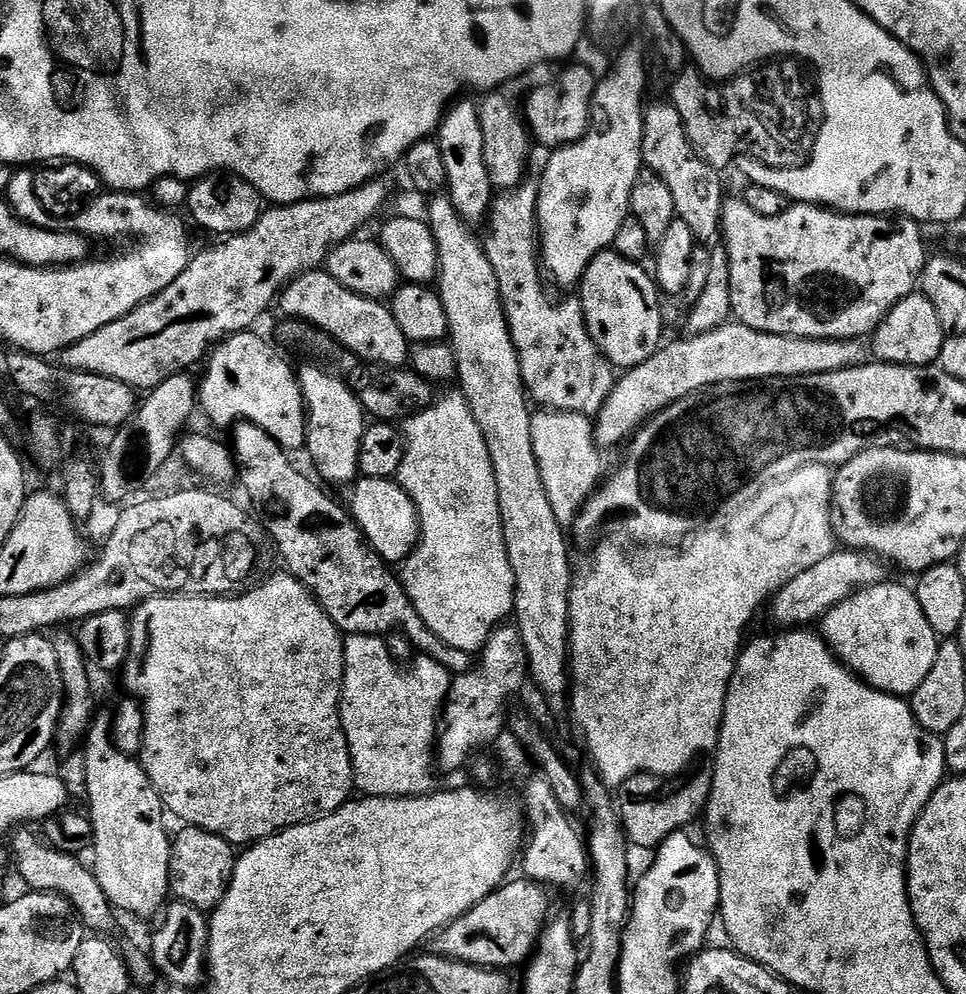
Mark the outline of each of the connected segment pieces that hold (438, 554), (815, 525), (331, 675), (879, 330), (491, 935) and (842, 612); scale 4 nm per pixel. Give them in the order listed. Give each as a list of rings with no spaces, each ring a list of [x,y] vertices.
[[[453,390],[444,397],[423,408],[416,415],[407,417],[402,424],[402,439],[404,442],[404,457],[398,466],[394,477],[400,488],[406,492],[418,510],[420,519],[420,540],[416,548],[409,554],[407,560],[402,565],[402,583],[404,593],[410,598],[410,602],[418,610],[422,622],[426,622],[428,629],[442,642],[454,646],[463,652],[473,654],[479,653],[492,633],[505,623],[504,620],[513,615],[514,594],[516,593],[516,583],[514,582],[514,570],[510,570],[510,554],[506,554],[506,542],[504,541],[504,527],[502,526],[502,514],[498,506],[498,482],[494,482],[494,466],[490,462],[490,450],[486,450],[486,438],[482,438],[482,430],[478,422],[474,422],[474,414],[470,414],[470,406],[466,402],[463,392]]]
[[[811,464],[810,466],[802,466],[798,470],[794,470],[794,474],[783,476],[781,480],[776,480],[773,484],[768,485],[762,494],[758,494],[758,498],[748,501],[744,507],[738,509],[736,513],[727,518],[721,519],[719,522],[713,523],[711,526],[696,533],[691,541],[692,548],[688,548],[685,552],[676,552],[673,556],[660,556],[651,564],[648,560],[635,560],[626,549],[620,544],[604,544],[600,542],[591,549],[592,557],[585,562],[584,565],[579,565],[578,571],[575,573],[572,582],[572,593],[570,594],[570,622],[572,623],[572,633],[568,635],[568,647],[570,649],[570,708],[572,704],[572,720],[580,727],[580,732],[584,735],[584,744],[588,747],[588,752],[592,755],[592,760],[596,763],[595,771],[598,773],[601,780],[609,786],[622,786],[632,776],[637,776],[639,772],[649,772],[652,776],[662,776],[671,778],[681,775],[685,771],[684,768],[699,752],[704,752],[707,749],[710,752],[719,749],[720,724],[724,721],[724,707],[726,706],[726,694],[728,687],[732,681],[732,675],[736,669],[736,659],[740,656],[742,645],[745,643],[746,635],[744,631],[748,628],[748,623],[756,616],[756,611],[760,607],[765,607],[766,602],[771,601],[772,597],[782,587],[786,586],[794,578],[798,578],[798,574],[802,574],[802,570],[810,570],[810,566],[818,566],[818,562],[822,562],[822,558],[830,558],[832,552],[837,551],[838,541],[836,539],[836,531],[832,528],[832,482],[834,472],[829,465],[826,464]]]
[[[280,570],[277,576],[272,576],[261,588],[257,586],[249,587],[247,590],[230,596],[206,596],[203,594],[157,594],[149,600],[143,600],[137,604],[130,616],[128,629],[130,630],[130,650],[128,651],[128,661],[124,664],[122,675],[124,684],[129,688],[131,695],[144,705],[144,745],[138,754],[140,765],[146,770],[150,782],[158,790],[160,801],[164,803],[165,809],[172,812],[178,819],[184,820],[185,825],[193,828],[201,828],[207,832],[212,832],[215,836],[221,836],[224,841],[233,846],[251,846],[258,840],[265,840],[267,836],[272,836],[276,832],[281,832],[287,828],[293,828],[299,824],[305,824],[307,820],[316,820],[319,816],[329,816],[347,804],[354,792],[354,781],[352,778],[352,759],[350,750],[346,742],[346,734],[340,725],[340,691],[344,685],[344,641],[336,623],[329,618],[322,610],[322,606],[312,596],[307,588],[303,588],[293,576],[287,571]]]
[[[917,290],[911,296],[902,298],[902,302],[898,302],[898,306],[894,306],[890,314],[886,314],[886,318],[872,333],[870,343],[876,351],[877,361],[926,368],[939,361],[945,339],[946,333],[938,318],[938,310],[934,310],[934,302],[930,302],[930,298],[926,298],[923,291]]]
[[[527,878],[509,879],[485,900],[478,902],[457,920],[451,920],[431,941],[431,951],[447,960],[473,964],[479,968],[509,970],[515,964],[523,965],[536,951],[540,936],[553,911],[549,889]]]
[[[892,583],[875,584],[846,598],[846,602],[838,602],[824,615],[822,635],[836,659],[864,683],[891,696],[908,698],[930,674],[940,640],[926,622],[915,591]]]

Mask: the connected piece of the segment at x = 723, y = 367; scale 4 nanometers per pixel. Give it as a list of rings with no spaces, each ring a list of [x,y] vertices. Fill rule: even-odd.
[[[729,322],[713,332],[683,339],[676,340],[673,344],[665,343],[653,356],[646,358],[646,362],[627,369],[617,379],[610,398],[606,398],[602,410],[594,418],[596,443],[601,449],[608,450],[615,444],[622,443],[624,439],[625,443],[633,433],[643,428],[663,408],[669,408],[674,402],[691,396],[694,392],[702,392],[705,388],[713,388],[716,384],[735,384],[746,380],[774,380],[777,376],[826,374],[855,368],[866,360],[863,343],[860,340],[803,340],[793,336],[766,334],[739,322]]]

